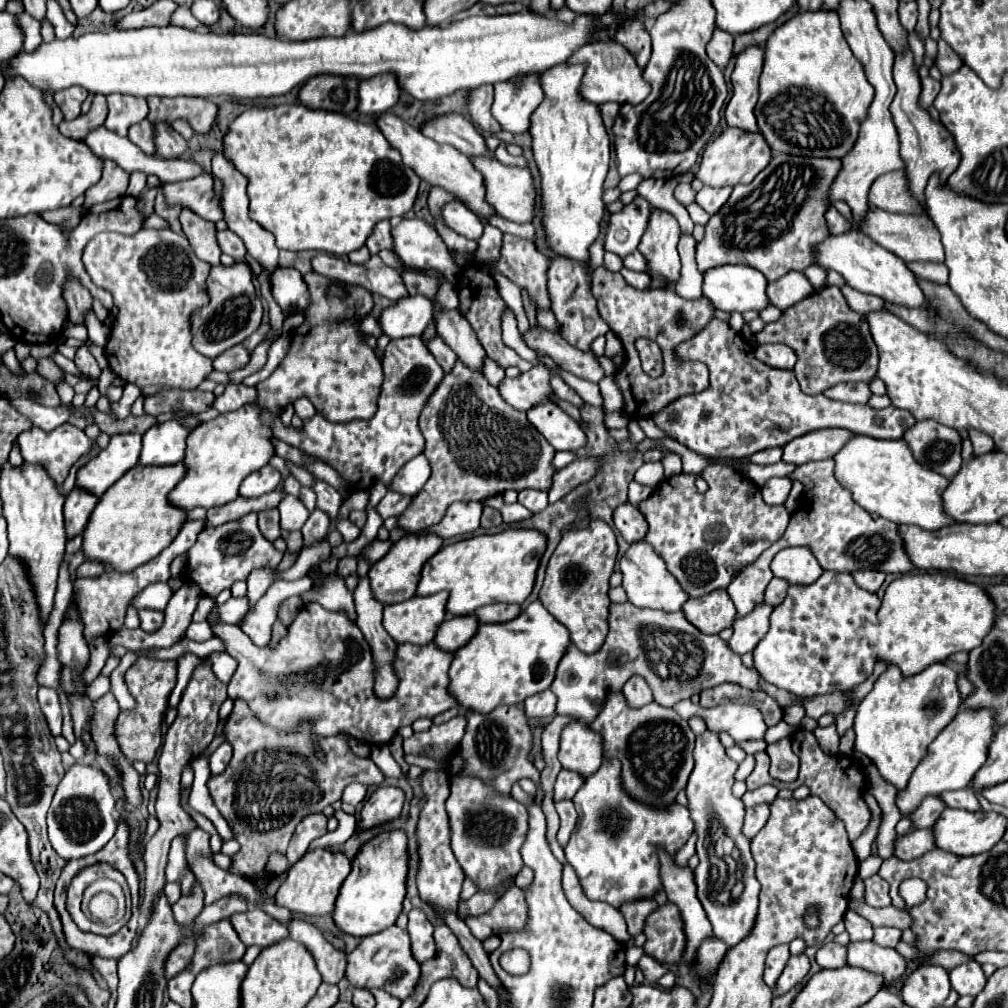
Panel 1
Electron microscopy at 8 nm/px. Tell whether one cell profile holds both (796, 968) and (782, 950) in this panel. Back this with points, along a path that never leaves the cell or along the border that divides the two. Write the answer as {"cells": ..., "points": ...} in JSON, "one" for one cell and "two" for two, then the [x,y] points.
{"cells":"two","points":[[774,990],[792,954]]}

